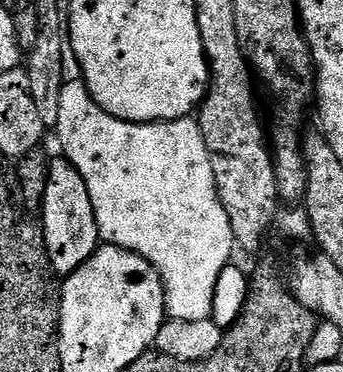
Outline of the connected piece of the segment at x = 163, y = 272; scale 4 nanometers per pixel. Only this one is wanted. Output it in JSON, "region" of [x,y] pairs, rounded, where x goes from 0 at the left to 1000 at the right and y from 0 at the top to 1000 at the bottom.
{"region":[[[239,218],[190,220],[166,277],[172,312],[157,360],[175,371],[184,425],[227,454],[251,508],[262,508],[262,551],[274,551],[294,645],[414,688],[466,737],[490,858],[618,858],[650,890],[676,879],[711,836],[726,742],[717,728],[665,712],[682,677],[671,583],[659,583],[636,530],[618,414],[601,401],[580,328],[551,315],[493,331],[370,331],[300,298]]]}

